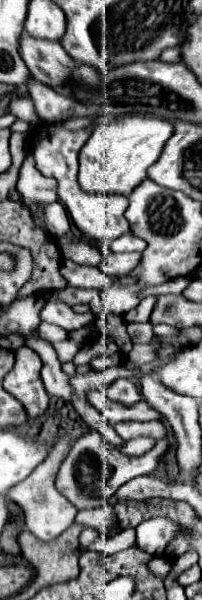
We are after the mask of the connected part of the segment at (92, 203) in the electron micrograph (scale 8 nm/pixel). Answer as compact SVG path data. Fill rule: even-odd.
M41 123L35 127L35 133L29 141L29 153L35 159L35 167L41 175L53 177L57 181L57 197L71 213L75 225L86 238L98 243L109 243L117 239L119 235L129 233L129 223L125 219L127 209L127 197L123 195L97 195L87 193L77 183L77 155L85 141L89 139L87 129L69 131L63 127L63 123Z

